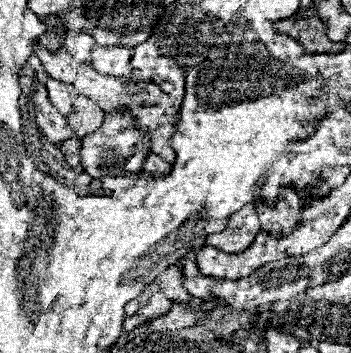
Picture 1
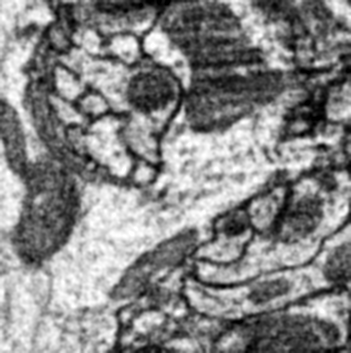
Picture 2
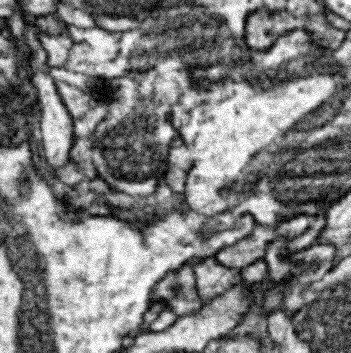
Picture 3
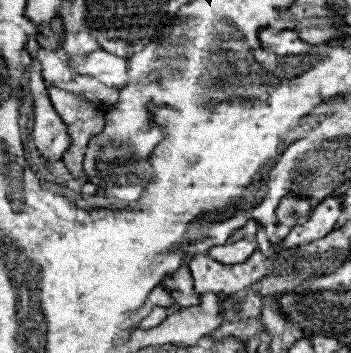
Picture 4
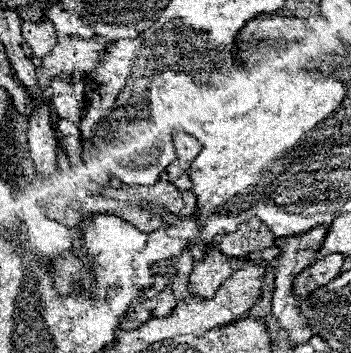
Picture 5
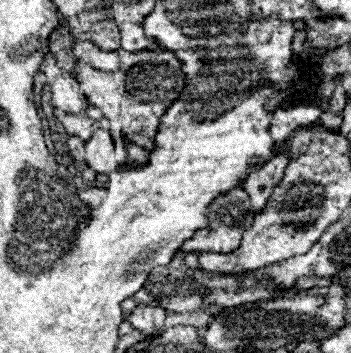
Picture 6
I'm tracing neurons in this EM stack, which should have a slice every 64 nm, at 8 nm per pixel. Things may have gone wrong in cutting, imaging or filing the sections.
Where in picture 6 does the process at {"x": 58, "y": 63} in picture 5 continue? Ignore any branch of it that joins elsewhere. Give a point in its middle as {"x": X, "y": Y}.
{"x": 133, "y": 36}

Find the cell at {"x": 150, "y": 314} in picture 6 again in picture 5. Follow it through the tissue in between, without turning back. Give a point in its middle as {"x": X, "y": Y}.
{"x": 166, "y": 302}

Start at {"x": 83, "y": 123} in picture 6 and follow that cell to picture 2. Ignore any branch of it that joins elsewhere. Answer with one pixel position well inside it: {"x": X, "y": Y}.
{"x": 69, "y": 114}

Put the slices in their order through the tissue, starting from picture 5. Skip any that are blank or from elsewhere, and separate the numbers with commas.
5, 3, 4, 1, 2, 6

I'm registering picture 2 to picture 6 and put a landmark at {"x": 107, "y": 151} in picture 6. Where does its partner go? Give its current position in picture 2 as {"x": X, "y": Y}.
{"x": 107, "y": 140}

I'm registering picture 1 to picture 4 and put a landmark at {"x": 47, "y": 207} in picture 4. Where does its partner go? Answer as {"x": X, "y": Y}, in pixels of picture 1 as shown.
{"x": 44, "y": 201}

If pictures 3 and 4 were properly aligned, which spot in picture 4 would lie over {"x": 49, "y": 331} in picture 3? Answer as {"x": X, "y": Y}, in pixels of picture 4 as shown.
{"x": 40, "y": 339}

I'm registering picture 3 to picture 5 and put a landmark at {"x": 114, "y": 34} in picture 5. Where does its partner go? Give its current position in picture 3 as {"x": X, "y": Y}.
{"x": 113, "y": 23}

